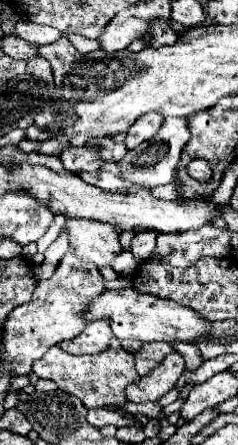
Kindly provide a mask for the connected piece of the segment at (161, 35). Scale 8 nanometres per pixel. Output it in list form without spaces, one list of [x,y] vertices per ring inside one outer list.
[[[151,23],[151,39],[155,47],[171,45],[175,39],[179,39],[179,33],[169,27],[169,23]]]

